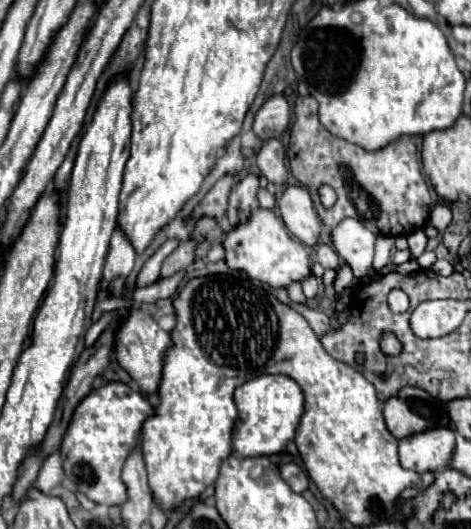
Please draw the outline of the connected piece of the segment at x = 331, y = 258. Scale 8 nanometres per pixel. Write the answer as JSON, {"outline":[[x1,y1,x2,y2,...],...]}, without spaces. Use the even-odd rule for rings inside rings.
{"outline":[[317,244,317,262,323,268,333,268,333,270,339,268,339,256,337,256,335,248,329,244]]}

